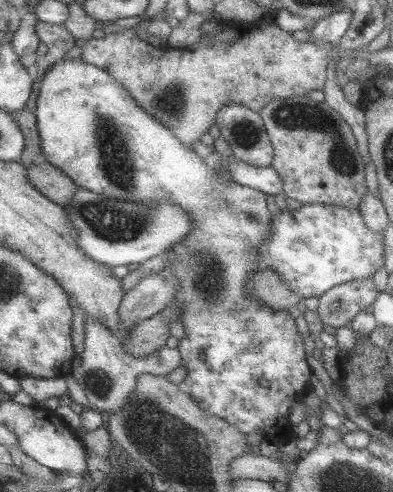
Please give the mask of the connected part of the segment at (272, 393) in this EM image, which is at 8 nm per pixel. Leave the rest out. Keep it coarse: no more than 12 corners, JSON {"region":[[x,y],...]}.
{"region":[[102,67],[48,70],[47,162],[183,207],[167,270],[190,395],[290,440],[313,370],[247,287],[267,194],[225,182]]}

